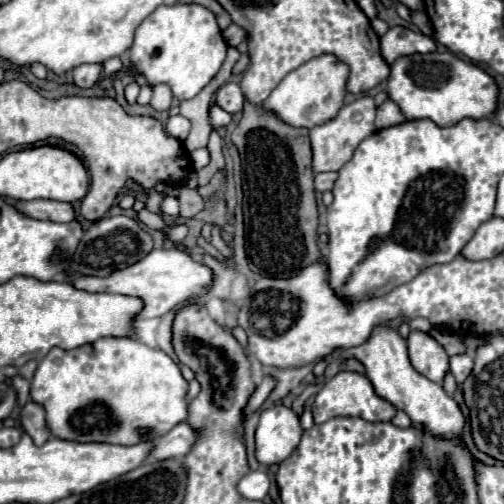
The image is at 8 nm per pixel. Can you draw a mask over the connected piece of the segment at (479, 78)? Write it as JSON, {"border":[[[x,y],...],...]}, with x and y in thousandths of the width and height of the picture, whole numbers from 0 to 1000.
{"border":[[[851,103],[851,107],[815,107],[815,111],[796,111],[776,127],[776,147],[772,147],[772,194],[796,214],[808,238],[823,234],[851,234],[867,250],[903,250],[923,234],[938,238],[978,238],[986,210],[990,210],[990,171],[974,147],[966,147],[958,135],[946,127],[923,123],[899,103]]]}

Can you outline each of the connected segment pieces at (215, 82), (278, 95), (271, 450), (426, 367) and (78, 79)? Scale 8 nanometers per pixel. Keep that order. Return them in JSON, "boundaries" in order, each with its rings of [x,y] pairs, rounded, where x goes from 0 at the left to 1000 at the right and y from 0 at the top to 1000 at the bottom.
{"boundaries":[[[[454,91],[450,95],[450,115],[438,131],[438,139],[431,143],[431,151],[379,198],[359,202],[359,230],[379,238],[379,262],[367,274],[367,294],[371,302],[383,302],[391,294],[407,294],[411,278],[415,278],[415,262],[419,262],[419,246],[415,246],[415,206],[423,198],[423,187],[454,159],[458,151],[458,135],[466,127],[466,95]]],[[[625,111],[609,127],[573,143],[522,202],[522,214],[546,222],[562,242],[585,254],[617,258],[625,246],[645,246],[649,238],[665,234],[665,222],[673,222],[688,187],[688,151],[692,135],[669,111]]],[[[542,806],[518,817],[506,853],[506,905],[522,925],[546,925],[569,913],[593,885],[601,849],[593,825],[569,806]]],[[[815,655],[808,671],[808,687],[819,730],[831,742],[847,746],[851,754],[875,758],[891,730],[891,706],[879,694],[879,687],[855,663],[831,655]]],[[[161,127],[145,139],[145,159],[157,175],[185,175],[200,151],[200,127]]]]}

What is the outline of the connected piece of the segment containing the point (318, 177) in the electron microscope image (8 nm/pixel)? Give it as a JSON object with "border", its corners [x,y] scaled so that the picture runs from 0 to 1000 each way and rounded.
{"border":[[[641,341],[641,345],[625,345],[625,377],[645,381],[661,373],[661,361],[669,357],[665,341]]]}

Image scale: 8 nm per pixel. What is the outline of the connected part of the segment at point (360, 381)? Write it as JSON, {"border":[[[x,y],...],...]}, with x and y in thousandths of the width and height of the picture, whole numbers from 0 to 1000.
{"border":[[[673,738],[669,746],[661,746],[653,758],[645,758],[645,766],[625,786],[625,798],[621,798],[625,841],[649,837],[665,825],[708,825],[728,837],[772,837],[784,825],[784,817],[788,817],[784,806],[752,790],[736,758],[720,742],[708,742],[708,738]]]}

